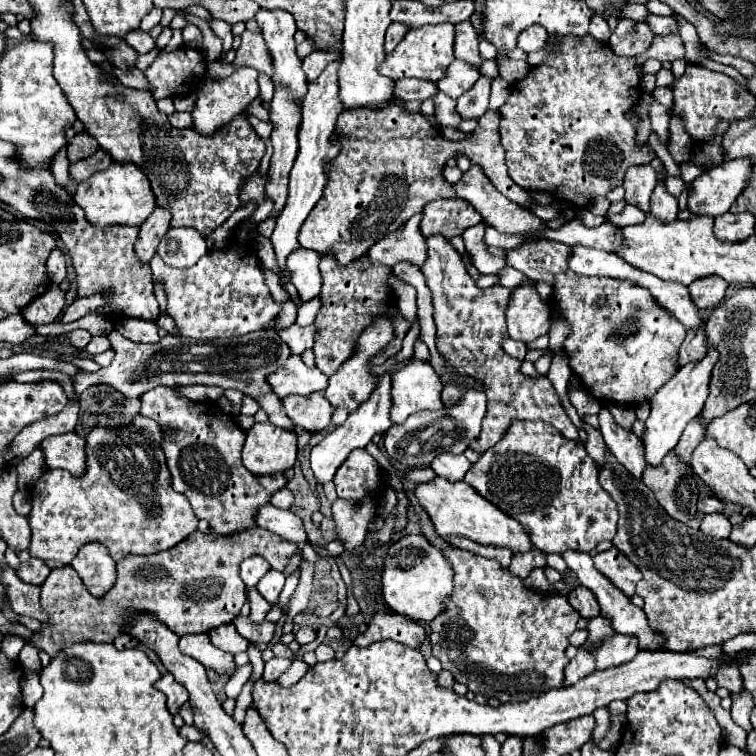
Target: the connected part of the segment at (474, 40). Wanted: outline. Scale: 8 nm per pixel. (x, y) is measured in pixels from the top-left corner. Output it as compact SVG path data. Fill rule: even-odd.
M461 21L455 25L455 57L463 59L467 63L473 63L473 67L481 67L479 57L479 37L469 21Z

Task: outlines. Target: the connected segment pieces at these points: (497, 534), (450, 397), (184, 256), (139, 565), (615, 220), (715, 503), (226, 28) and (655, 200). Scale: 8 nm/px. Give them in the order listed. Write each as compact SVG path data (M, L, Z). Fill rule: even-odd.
M435 477L427 483L419 483L415 487L415 497L419 505L427 511L437 535L467 537L481 545L507 547L513 553L533 551L533 543L529 543L529 535L525 535L521 523L517 523L513 517L505 515L503 511L497 511L497 507L481 499L481 495L477 495L477 491L473 491L473 487L469 487L465 481L451 483L445 477Z
M433 235L433 239L427 239L427 247L429 257L421 271L433 295L433 319L437 327L435 345L445 363L455 371L457 377L461 377L441 381L441 401L445 407L459 403L461 397L467 393L465 377L479 381L483 385L483 393L487 395L487 413L483 417L481 435L473 439L467 447L477 453L489 451L509 431L513 421L545 421L553 425L565 439L581 443L579 429L567 417L549 379L533 379L523 375L521 359L511 359L501 347L501 343L509 339L505 327L505 303L509 301L509 289L501 285L479 289L467 273L461 255L449 245L447 239L441 239L441 235Z
M189 227L169 229L157 247L157 255L171 267L191 267L207 253L205 237Z
M249 527L229 535L219 535L213 529L209 529L209 533L197 529L173 549L149 557L133 555L117 563L117 583L105 599L93 599L73 567L53 569L41 585L41 607L49 611L53 623L49 627L43 625L41 633L33 635L31 643L49 653L49 657L81 641L113 643L113 639L121 635L125 617L133 611L153 611L179 637L207 633L219 625L231 623L245 605L247 587L239 575L243 559L261 555L273 569L283 571L295 547L293 541L261 527Z
M627 205L621 213L611 215L607 221L617 227L625 227L625 225L637 225L637 223L641 223L641 219L645 219L645 213L633 205Z
M703 497L703 499L699 499L697 509L701 513L721 513L725 509L725 505L717 497Z
M212 18L208 24L210 25L212 31L223 41L223 49L221 55L224 55L228 51L232 50L233 35L231 25L225 21L221 21L215 18Z
M659 181L651 195L651 211L649 213L659 217L661 221L673 221L673 219L677 219L677 211L679 211L677 197L667 193L665 183Z

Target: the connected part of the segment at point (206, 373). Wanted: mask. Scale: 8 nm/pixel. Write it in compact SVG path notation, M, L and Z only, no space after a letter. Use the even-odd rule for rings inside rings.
M117 331L109 335L115 357L109 367L99 369L97 373L85 373L73 377L75 393L81 395L83 389L99 383L113 385L117 391L129 397L139 397L149 389L159 385L163 387L181 387L181 385L217 385L223 389L237 389L245 395L257 397L261 393L269 393L265 383L265 375L275 367L283 365L289 357L289 347L281 343L277 331L253 331L243 337L231 339L213 339L213 341L195 341L195 339L177 339L175 335L167 335L159 343L141 345L121 337Z

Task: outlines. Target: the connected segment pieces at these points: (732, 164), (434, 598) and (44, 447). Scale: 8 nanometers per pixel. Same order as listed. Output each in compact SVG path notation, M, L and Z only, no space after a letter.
M733 159L705 169L693 181L691 195L687 197L687 209L693 215L711 217L727 213L749 181L751 171L753 167L749 167L749 159Z
M407 535L395 541L381 567L381 595L389 609L415 623L427 623L441 613L443 601L453 587L453 569L445 563L441 549L435 549L421 535Z
M71 433L53 435L41 441L41 451L49 469L67 469L73 475L85 471L85 439Z

